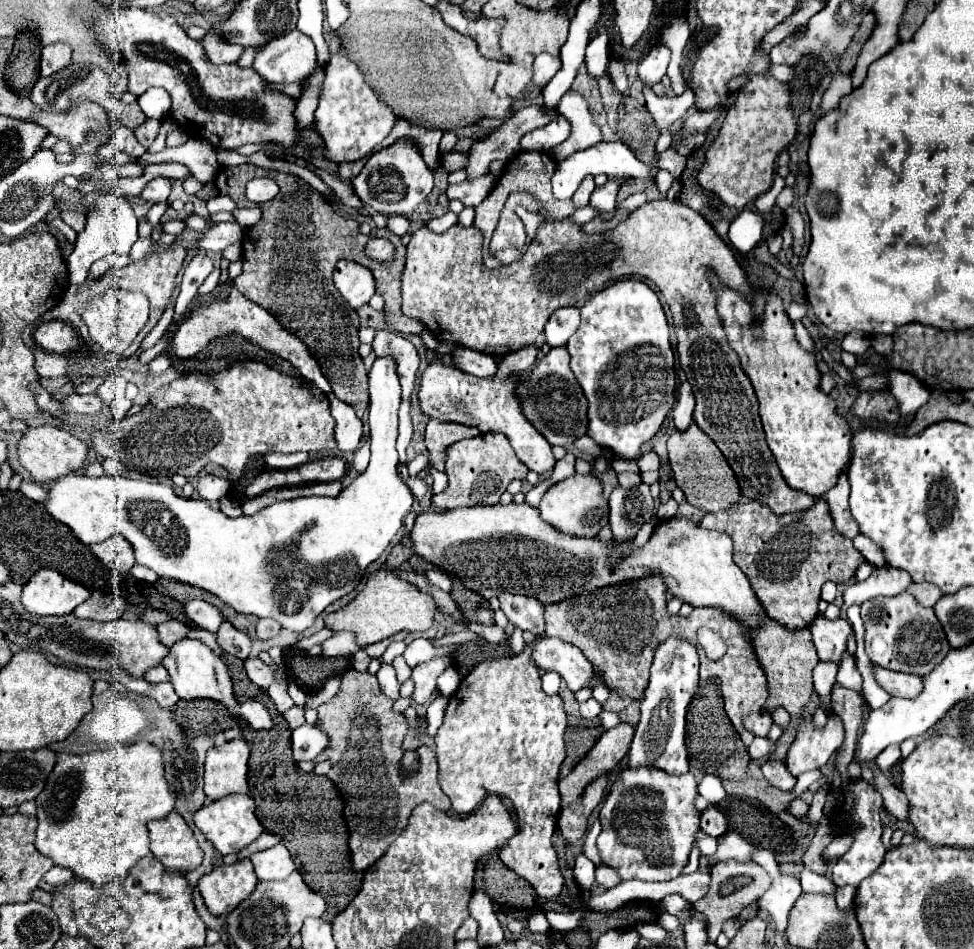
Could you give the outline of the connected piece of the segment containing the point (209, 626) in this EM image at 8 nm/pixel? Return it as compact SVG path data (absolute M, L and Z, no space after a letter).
M191 600L185 604L185 612L187 616L199 624L203 630L209 630L209 632L217 632L221 622L225 620L223 614L219 612L217 606L205 602L205 600Z

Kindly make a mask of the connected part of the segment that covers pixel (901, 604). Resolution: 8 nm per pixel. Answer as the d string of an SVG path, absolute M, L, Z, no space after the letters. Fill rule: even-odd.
M909 592L885 598L877 596L861 604L861 618L865 622L865 650L873 664L897 672L925 676L949 652L943 626L939 624L933 608L921 606ZM913 624L913 630L905 630ZM921 626L921 628L919 628Z

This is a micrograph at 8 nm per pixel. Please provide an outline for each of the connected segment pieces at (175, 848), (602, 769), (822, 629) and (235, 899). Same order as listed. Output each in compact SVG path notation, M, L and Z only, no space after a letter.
M175 810L161 820L149 822L151 852L161 860L167 870L189 872L195 870L203 860L193 830Z
M619 724L611 730L607 730L597 740L597 744L589 750L589 754L571 770L571 774L567 778L559 780L563 808L577 802L577 798L581 798L581 794L585 792L585 786L589 786L589 782L597 780L601 774L613 772L613 768L627 754L633 732L635 730L631 724Z
M817 616L813 624L809 626L809 630L813 634L813 642L815 642L819 660L831 660L839 664L847 648L847 638L849 634L853 634L851 624L841 618L825 620L823 616Z
M249 858L235 864L221 864L201 876L199 892L213 916L227 916L257 886L257 876Z

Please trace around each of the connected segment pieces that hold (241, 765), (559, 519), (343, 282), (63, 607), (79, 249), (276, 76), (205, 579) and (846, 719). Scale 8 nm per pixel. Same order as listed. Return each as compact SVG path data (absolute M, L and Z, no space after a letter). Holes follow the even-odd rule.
M243 738L209 748L205 760L205 794L211 800L221 800L229 794L247 794L247 760L249 744Z
M575 472L573 476L551 486L541 500L539 510L545 522L573 536L595 536L609 522L609 504L603 498L603 484L601 484L601 478L595 476L593 472L585 476Z
M341 258L337 262L335 274L333 274L337 290L343 294L343 298L353 306L359 308L369 302L369 298L375 294L375 280L369 268L365 268L359 262Z
M43 568L37 574L33 574L33 578L23 586L21 602L23 602L25 610L31 612L31 614L39 614L39 616L65 616L65 614L71 614L79 604L83 604L89 596L91 596L91 592L83 584L67 580L57 570Z
M97 190L97 198L91 204L91 210L87 214L87 224L81 234L77 234L75 250L67 260L69 268L69 282L71 284L81 284L87 280L89 268L93 262L109 256L109 254L125 254L131 250L131 246L137 240L137 216L127 202L125 196L117 196L115 192L105 192Z
M295 28L261 46L251 66L267 82L301 84L311 76L315 64L317 52L311 38Z
M391 356L375 358L369 370L369 426L371 426L371 460L367 470L357 476L339 496L309 496L295 498L285 502L275 502L253 516L229 518L221 510L209 506L205 500L181 498L167 484L151 484L133 478L121 476L101 476L89 478L85 474L67 474L51 484L47 490L45 508L53 518L67 524L73 534L83 544L97 544L109 536L121 534L127 538L135 550L137 564L143 564L155 570L163 578L173 578L191 586L199 586L241 614L253 614L257 618L273 618L283 628L291 632L307 630L315 618L335 600L349 594L365 574L365 568L377 560L389 540L403 526L403 518L411 512L413 494L407 484L397 476L399 456L395 450L397 426L399 426L399 404L401 404L401 386L397 378L395 360ZM281 552L291 552L291 558L305 562L305 566L315 568L317 572L295 572L289 570L291 564L279 564Z
M837 686L837 688L833 688L833 694L831 694L831 708L845 724L845 742L841 744L841 754L843 754L843 748L845 748L847 756L853 756L857 732L859 732L859 726L861 726L861 720L863 720L861 696L853 690Z

